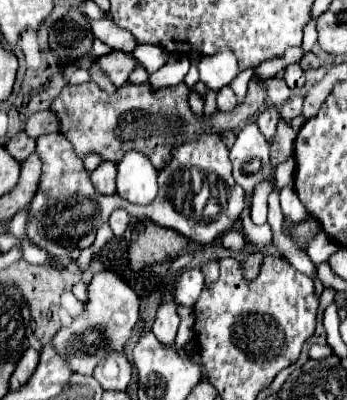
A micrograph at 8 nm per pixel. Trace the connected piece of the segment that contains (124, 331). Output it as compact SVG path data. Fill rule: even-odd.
M101 270L91 278L89 302L85 314L75 318L69 328L61 328L53 338L55 348L69 358L75 372L91 374L109 348L121 350L131 336L131 328L139 320L139 296L111 270ZM101 328L101 330L99 330Z

